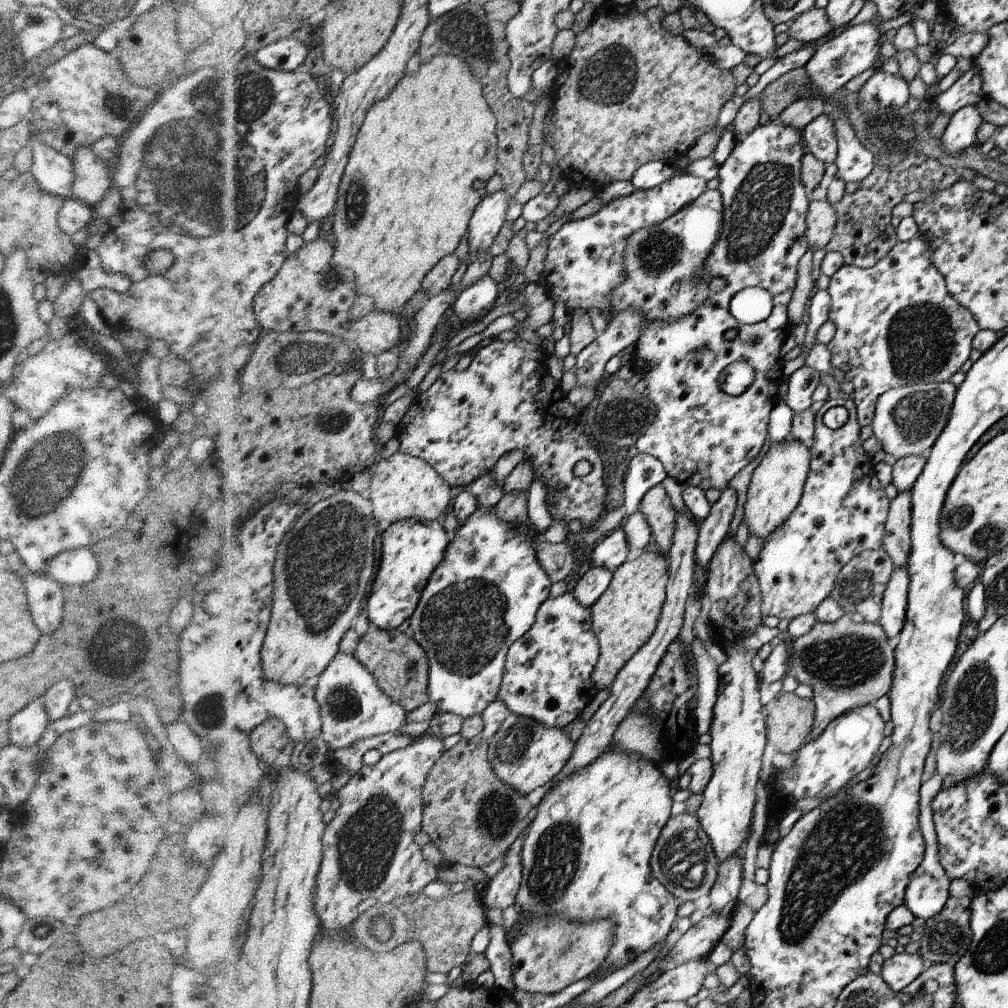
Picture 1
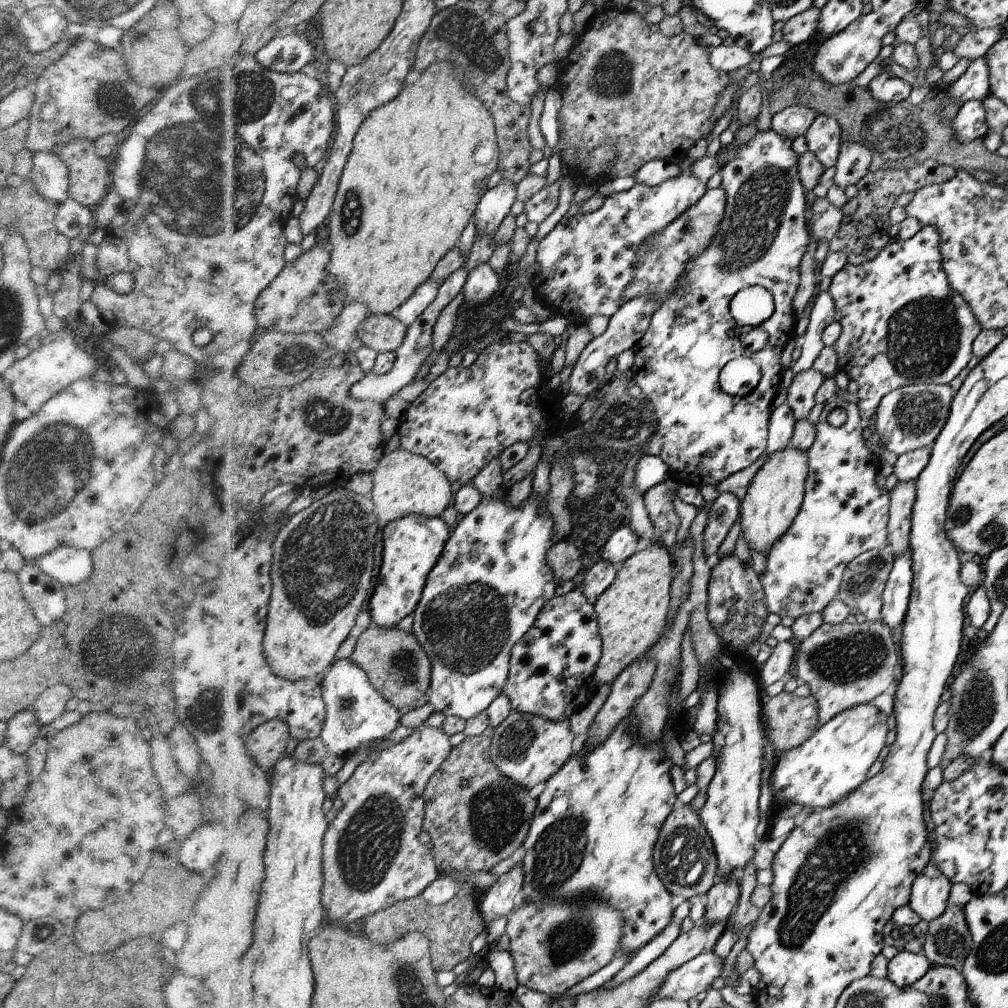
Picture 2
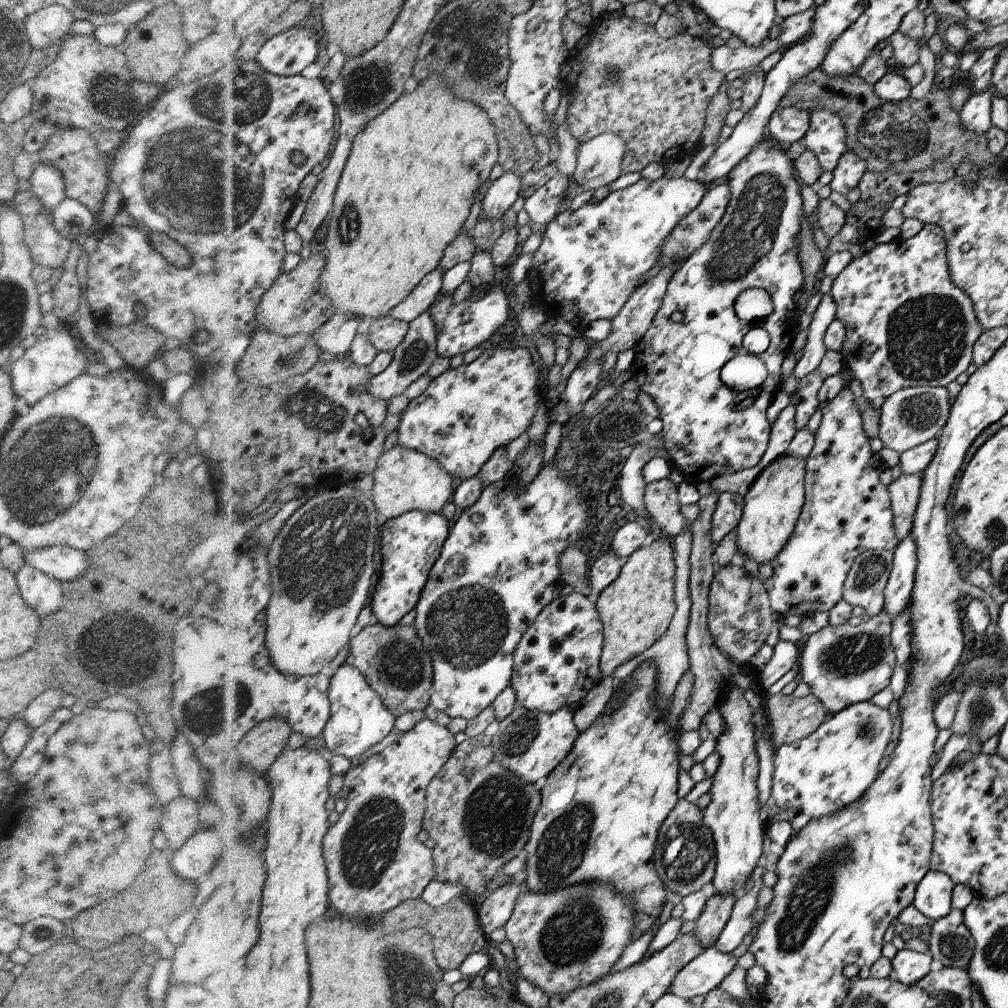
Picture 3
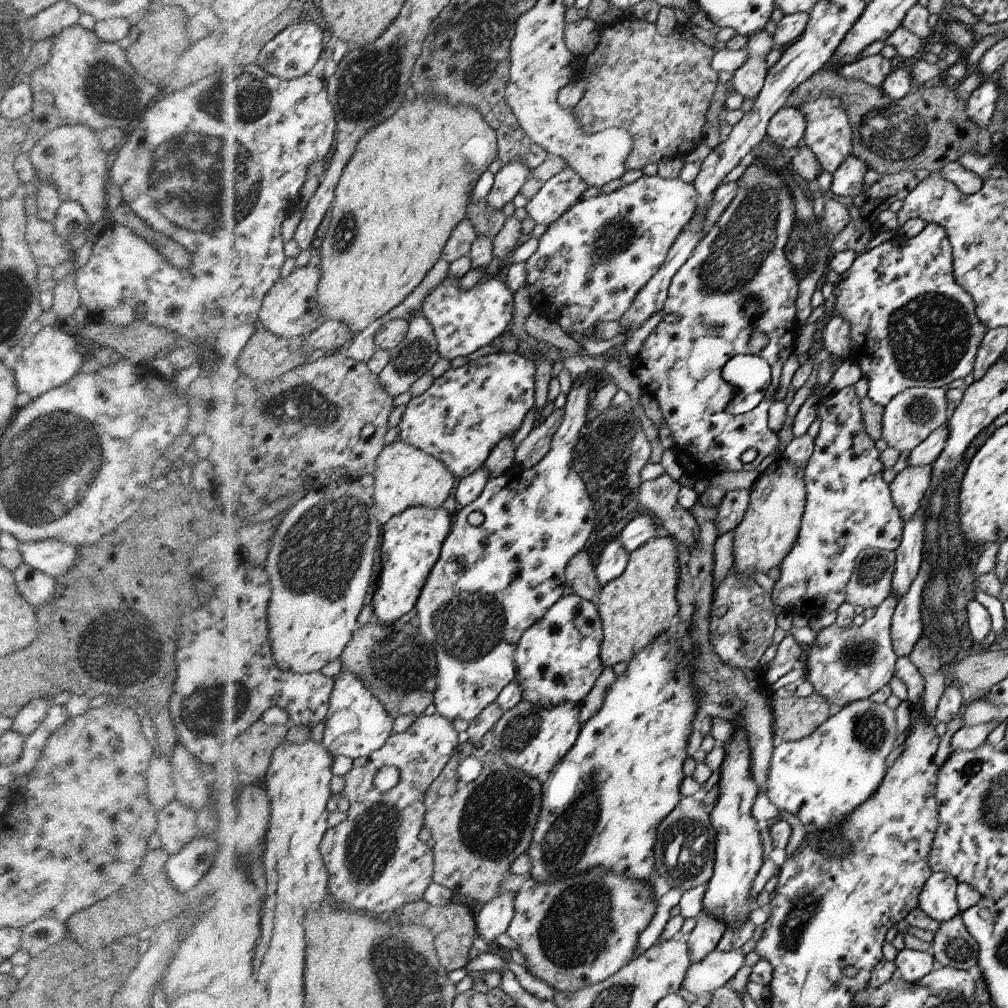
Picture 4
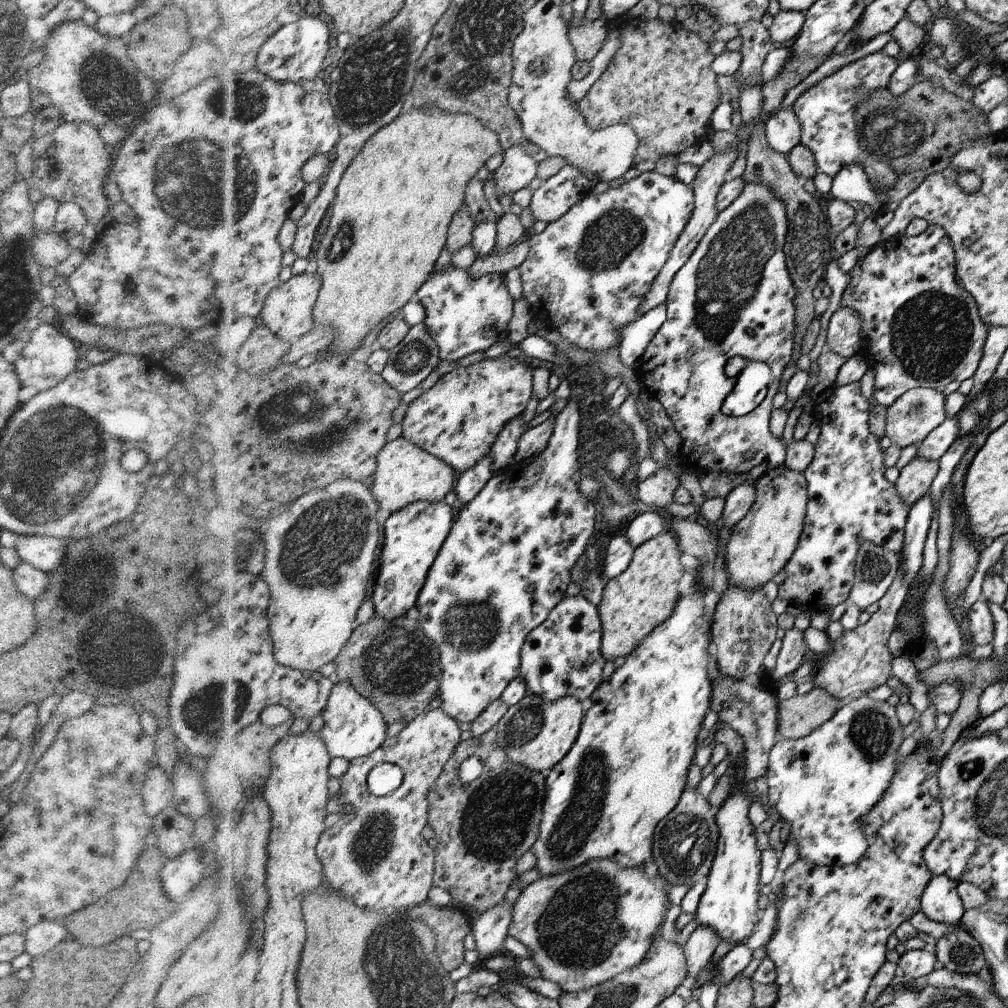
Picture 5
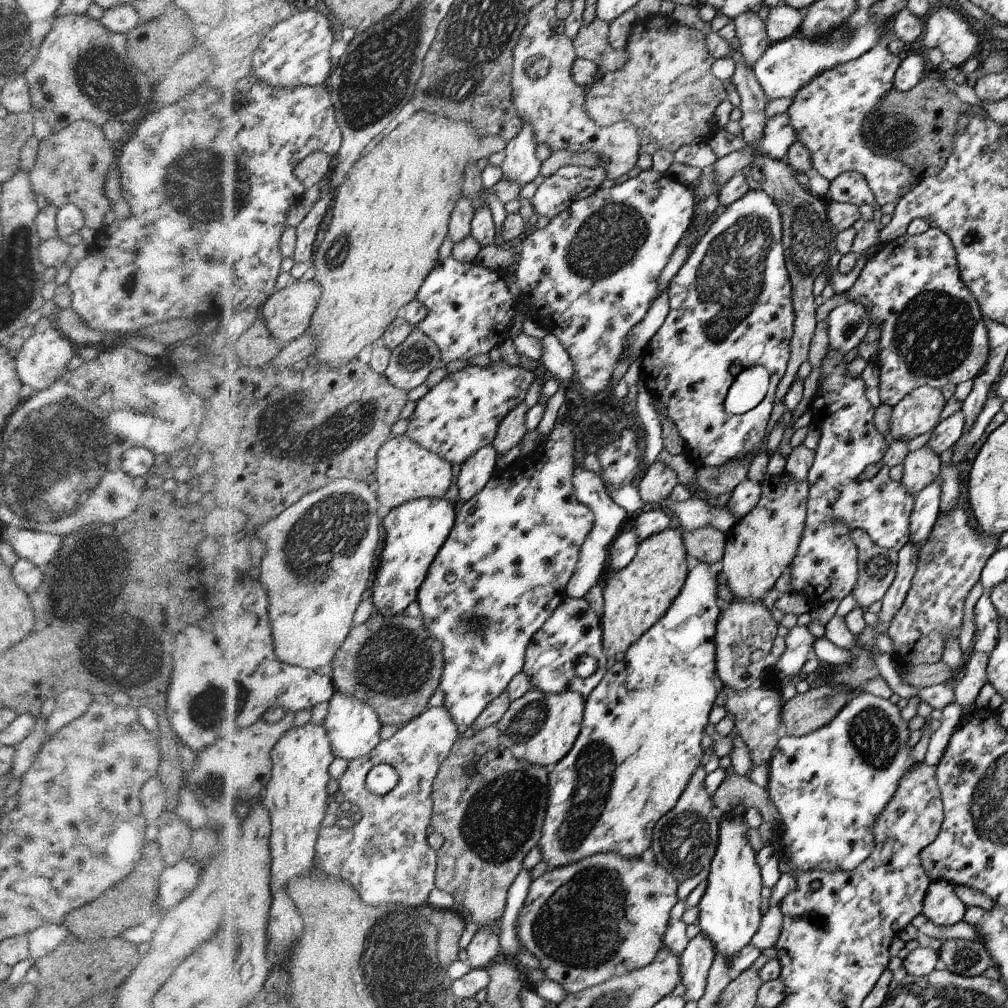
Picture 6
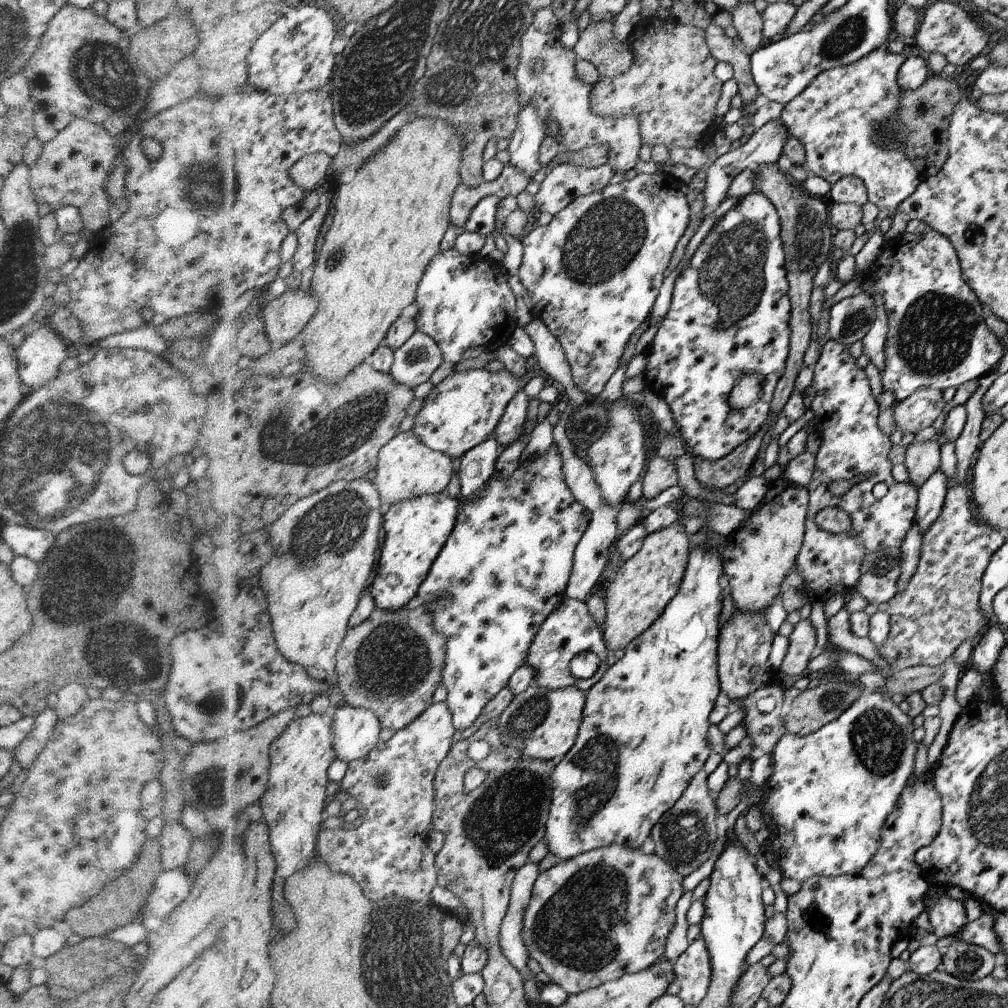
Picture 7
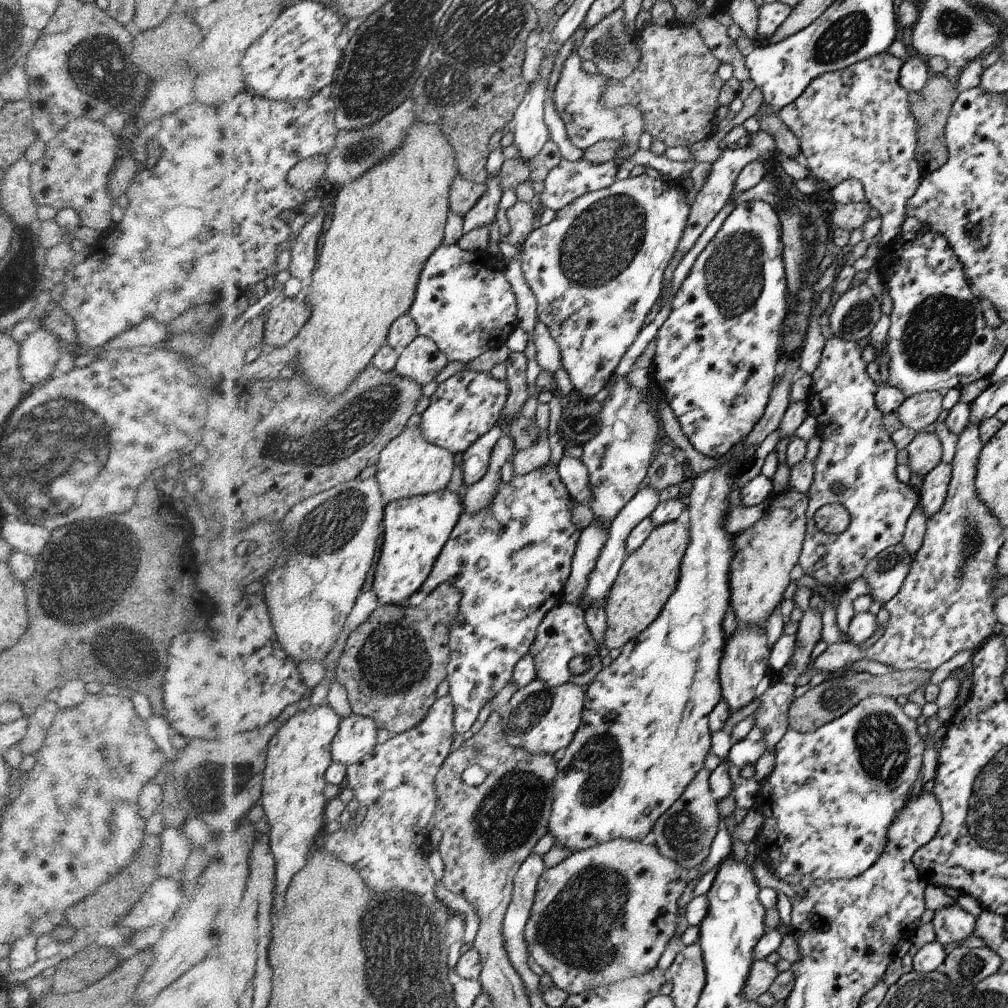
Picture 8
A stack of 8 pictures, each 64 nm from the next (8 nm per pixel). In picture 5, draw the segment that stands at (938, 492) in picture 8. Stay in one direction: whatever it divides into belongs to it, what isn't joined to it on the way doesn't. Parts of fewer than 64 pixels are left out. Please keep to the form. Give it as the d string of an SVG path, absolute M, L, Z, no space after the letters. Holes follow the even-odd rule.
M926 494L912 506L907 516L906 538L903 550L899 553L899 566L902 566L904 578L908 582L912 582L922 568L923 550L934 510L934 500L930 498L930 494Z

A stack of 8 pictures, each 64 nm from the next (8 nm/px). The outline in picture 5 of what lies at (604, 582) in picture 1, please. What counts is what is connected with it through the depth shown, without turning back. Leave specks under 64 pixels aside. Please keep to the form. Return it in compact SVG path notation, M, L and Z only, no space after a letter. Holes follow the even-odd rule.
M624 535L611 537L598 571L604 580L612 580L624 573L632 560L635 548Z

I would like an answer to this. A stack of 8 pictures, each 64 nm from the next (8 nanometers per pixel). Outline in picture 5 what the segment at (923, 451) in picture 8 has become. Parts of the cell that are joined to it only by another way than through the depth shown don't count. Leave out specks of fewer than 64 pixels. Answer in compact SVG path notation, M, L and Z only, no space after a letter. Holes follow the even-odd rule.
M915 456L902 470L894 482L899 491L900 500L911 509L930 488L932 480L938 474L938 461L924 460Z

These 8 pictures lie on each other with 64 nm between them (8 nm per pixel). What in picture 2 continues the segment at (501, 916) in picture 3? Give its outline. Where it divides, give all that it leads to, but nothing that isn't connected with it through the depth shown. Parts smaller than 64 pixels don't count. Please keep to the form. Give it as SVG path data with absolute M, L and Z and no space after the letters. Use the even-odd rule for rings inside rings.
M521 848L511 856L511 860L516 864L498 877L484 900L479 903L480 914L486 926L502 916L508 916L519 905L519 893L523 884L522 854L524 851Z

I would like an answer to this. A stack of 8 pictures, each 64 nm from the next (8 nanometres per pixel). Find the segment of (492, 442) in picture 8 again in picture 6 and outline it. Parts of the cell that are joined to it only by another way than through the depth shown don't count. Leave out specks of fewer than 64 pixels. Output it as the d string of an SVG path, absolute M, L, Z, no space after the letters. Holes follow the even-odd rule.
M492 444L480 448L478 452L462 468L458 470L459 501L470 502L495 474L498 468L498 454Z

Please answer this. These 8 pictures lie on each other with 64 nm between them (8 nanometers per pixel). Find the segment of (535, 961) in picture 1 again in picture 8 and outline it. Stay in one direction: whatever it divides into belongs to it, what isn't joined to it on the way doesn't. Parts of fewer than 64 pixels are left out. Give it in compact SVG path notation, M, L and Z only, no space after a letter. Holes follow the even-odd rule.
M619 838L602 844L595 844L594 847L580 852L571 853L560 864L546 869L538 880L534 902L532 902L533 905L530 910L530 918L528 918L524 933L529 956L534 958L546 974L550 974L556 987L565 990L569 995L586 992L587 990L591 991L607 984L620 983L623 980L631 979L632 976L644 975L656 968L660 957L668 946L668 942L670 942L670 938L676 932L679 914L678 900L682 898L682 893L686 890L688 881L688 870L683 869L679 865L679 861L664 857L659 848L656 848L656 845L644 844L642 841Z

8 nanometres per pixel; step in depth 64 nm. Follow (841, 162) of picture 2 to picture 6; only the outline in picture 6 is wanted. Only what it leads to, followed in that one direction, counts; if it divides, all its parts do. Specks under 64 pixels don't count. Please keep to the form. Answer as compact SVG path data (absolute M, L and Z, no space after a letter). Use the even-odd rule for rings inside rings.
M843 172L831 181L828 191L834 202L850 203L857 207L874 204L874 197L876 199L871 184L860 172Z

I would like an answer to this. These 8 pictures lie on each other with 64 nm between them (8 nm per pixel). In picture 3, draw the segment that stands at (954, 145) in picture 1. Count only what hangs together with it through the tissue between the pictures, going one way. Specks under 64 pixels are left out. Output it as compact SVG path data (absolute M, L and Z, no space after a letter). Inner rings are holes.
M986 90L980 94L971 94L964 103L958 116L960 124L974 134L984 134L993 126L990 120L990 104L992 104L993 90Z

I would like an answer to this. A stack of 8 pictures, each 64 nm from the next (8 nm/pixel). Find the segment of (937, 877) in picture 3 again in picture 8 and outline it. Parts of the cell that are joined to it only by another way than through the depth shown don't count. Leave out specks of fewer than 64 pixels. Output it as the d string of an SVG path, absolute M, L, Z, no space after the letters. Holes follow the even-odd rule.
M958 903L934 911L931 920L936 934L935 940L944 946L958 944L970 938L976 932L977 922L976 917Z

